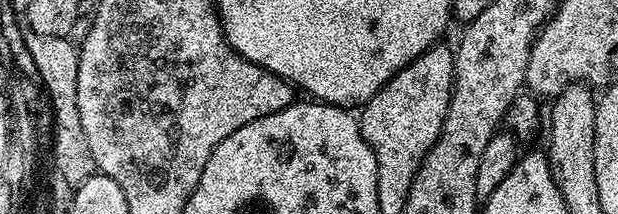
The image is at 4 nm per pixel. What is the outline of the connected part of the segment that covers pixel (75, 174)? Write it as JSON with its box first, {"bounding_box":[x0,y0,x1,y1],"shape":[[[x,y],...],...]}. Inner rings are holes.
{"bounding_box":[24,30,97,188],"shape":[[[27,30],[24,36],[25,47],[29,48],[34,63],[40,73],[42,88],[49,89],[54,94],[55,111],[58,119],[58,138],[56,139],[55,167],[64,177],[64,187],[74,188],[80,186],[85,180],[89,180],[97,172],[93,152],[89,148],[89,139],[85,137],[85,128],[81,128],[81,112],[77,112],[77,64],[79,63],[79,51],[76,43],[68,37],[61,36],[37,36],[37,32]]]}

